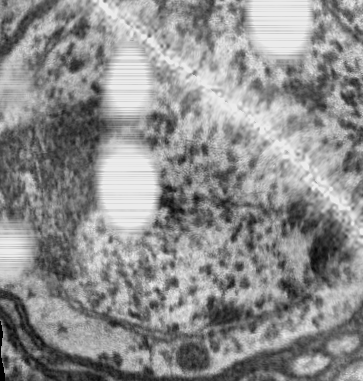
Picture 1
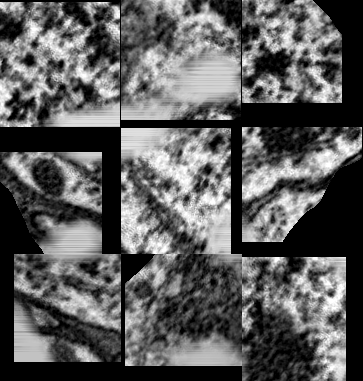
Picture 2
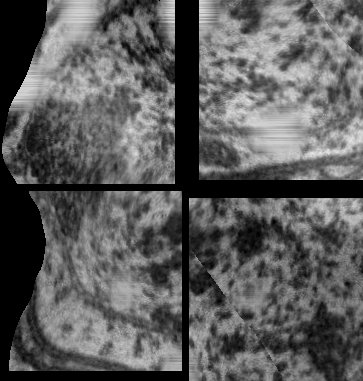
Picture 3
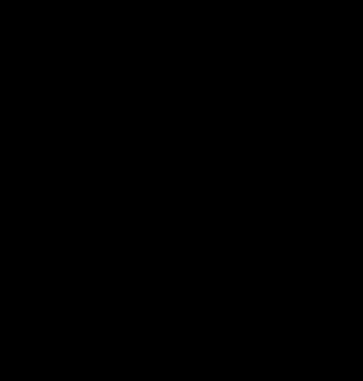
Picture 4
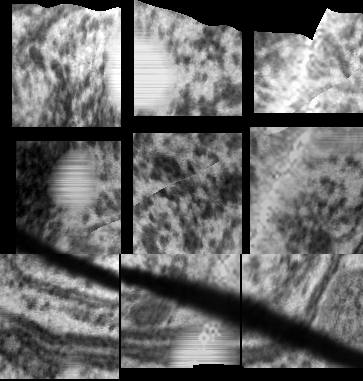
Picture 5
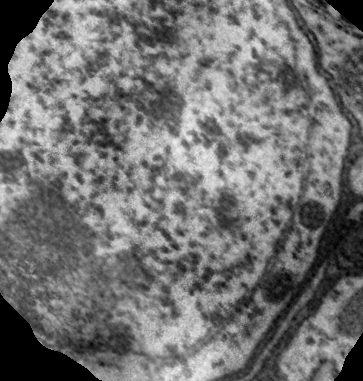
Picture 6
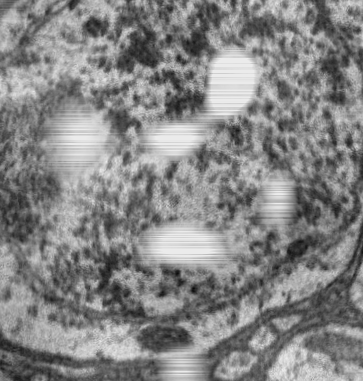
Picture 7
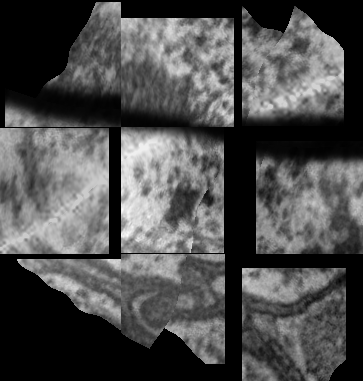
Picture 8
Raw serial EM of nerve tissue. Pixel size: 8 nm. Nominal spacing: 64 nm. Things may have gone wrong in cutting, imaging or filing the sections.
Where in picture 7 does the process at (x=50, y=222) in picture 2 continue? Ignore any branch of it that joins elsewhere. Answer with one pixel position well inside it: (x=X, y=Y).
(x=236, y=365)

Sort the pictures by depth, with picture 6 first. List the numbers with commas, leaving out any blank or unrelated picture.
6, 5, 8, 1, 7, 3, 2

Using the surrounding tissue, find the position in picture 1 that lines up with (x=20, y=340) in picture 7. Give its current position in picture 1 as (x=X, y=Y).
(x=62, y=345)

